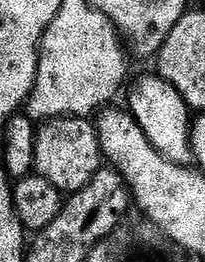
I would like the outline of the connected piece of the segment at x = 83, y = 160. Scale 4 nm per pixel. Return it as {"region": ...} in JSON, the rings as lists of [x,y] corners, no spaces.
{"region":[[[65,115],[61,119],[48,119],[36,130],[34,174],[59,191],[70,193],[85,189],[104,163],[99,134],[90,118]]]}

